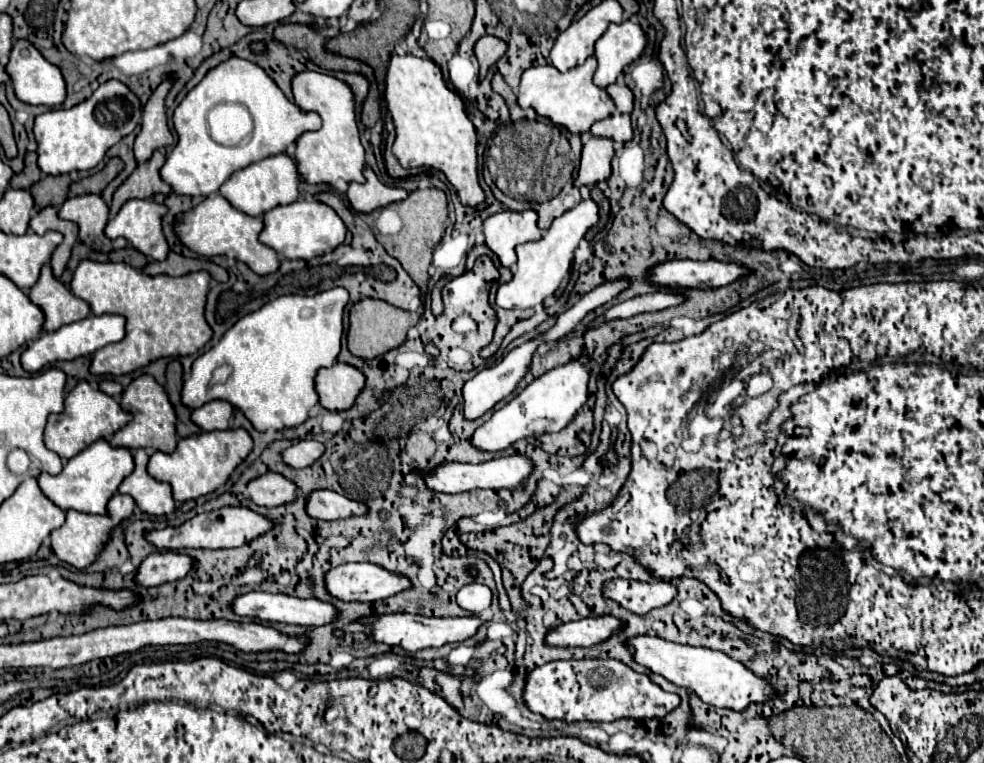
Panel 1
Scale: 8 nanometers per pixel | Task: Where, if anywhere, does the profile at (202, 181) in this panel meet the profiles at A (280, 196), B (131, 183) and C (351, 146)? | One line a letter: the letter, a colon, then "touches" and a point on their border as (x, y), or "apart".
A: touches (250, 164)
B: touches (161, 177)
C: touches (308, 111)

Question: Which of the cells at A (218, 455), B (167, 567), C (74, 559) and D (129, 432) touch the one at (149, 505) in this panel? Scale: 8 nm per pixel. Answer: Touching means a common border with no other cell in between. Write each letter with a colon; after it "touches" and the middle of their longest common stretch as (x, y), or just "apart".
A: touches (160, 480)
B: apart
C: touches (129, 496)
D: touches (141, 448)

